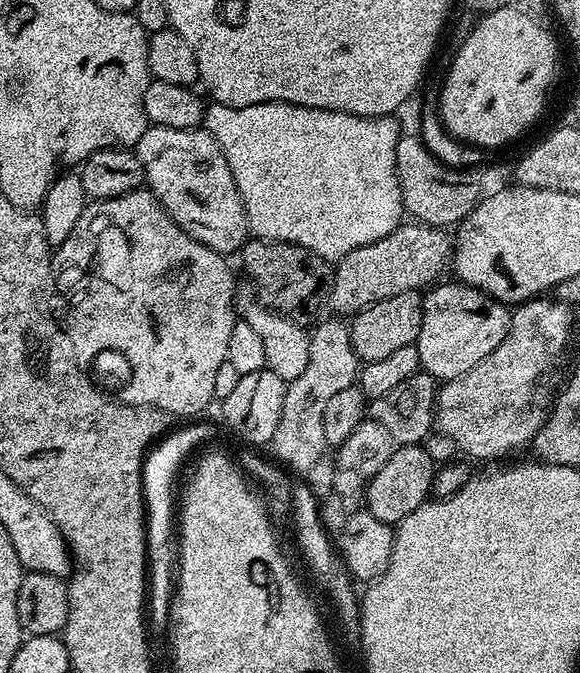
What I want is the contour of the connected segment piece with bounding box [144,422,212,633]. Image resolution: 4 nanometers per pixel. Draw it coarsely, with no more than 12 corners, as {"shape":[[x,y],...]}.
{"shape":[[173,427],[144,458],[146,620],[167,633],[174,599],[172,483],[212,432]]}

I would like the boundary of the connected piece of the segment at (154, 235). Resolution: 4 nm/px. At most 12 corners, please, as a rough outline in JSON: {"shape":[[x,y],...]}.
{"shape":[[147,187],[54,252],[66,331],[121,404],[196,418],[236,290]]}

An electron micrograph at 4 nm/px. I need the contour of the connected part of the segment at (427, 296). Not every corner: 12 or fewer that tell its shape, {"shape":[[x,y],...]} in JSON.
{"shape":[[479,287],[423,293],[415,342],[438,382],[508,336],[509,309]]}

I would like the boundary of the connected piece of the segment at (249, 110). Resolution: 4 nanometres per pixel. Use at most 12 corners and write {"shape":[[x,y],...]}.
{"shape":[[212,102],[248,231],[329,262],[405,215],[392,116]]}

